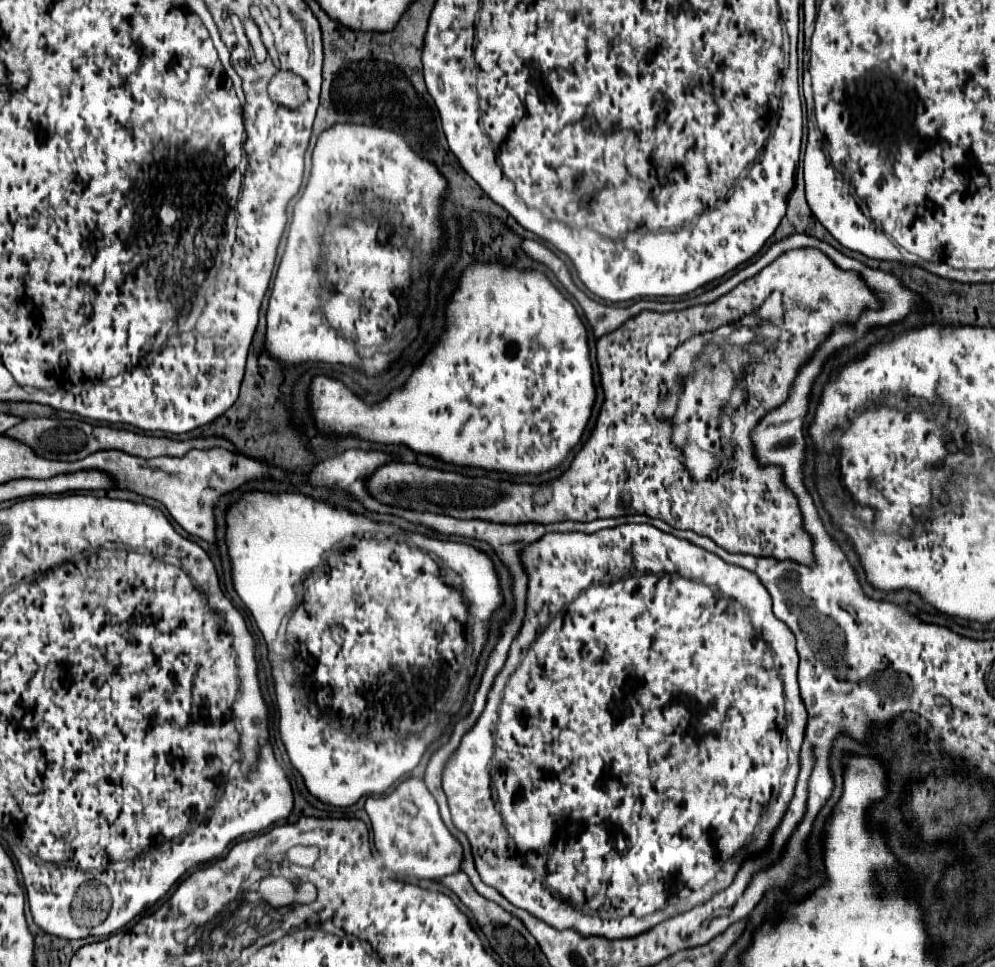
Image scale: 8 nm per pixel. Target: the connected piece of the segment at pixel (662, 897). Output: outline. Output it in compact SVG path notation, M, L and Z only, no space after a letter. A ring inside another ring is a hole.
M627 523L627 525L617 525L617 527L613 527L613 529L601 529L601 531L597 531L597 533L547 533L545 537L541 537L541 539L537 539L535 543L529 543L527 547L523 547L521 549L521 555L519 555L519 559L521 559L521 565L523 565L523 571L525 571L525 575L527 575L527 605L525 605L525 619L523 619L523 627L521 627L521 631L519 631L519 635L513 639L513 643L511 643L511 649L509 649L509 655L507 655L507 661L505 661L505 667L497 673L497 679L493 681L493 687L489 689L489 695L487 695L487 705L485 705L485 709L483 709L483 713L481 713L481 717L477 719L477 723L461 737L461 743L459 743L459 747L453 751L453 755L447 759L447 763L445 763L445 767L443 767L443 791L445 791L445 795L447 795L447 801L449 801L449 809L451 809L451 817L453 817L453 825L459 829L459 831L463 831L465 835L467 835L467 839L469 839L469 843L471 843L471 851L473 851L473 859L475 859L475 867L477 867L477 873L479 873L479 877L489 885L489 887L493 887L493 889L497 889L509 903L513 903L515 907L519 907L519 909L525 909L525 911L529 911L533 917L537 917L537 919L541 919L543 923L547 923L547 925L551 925L553 929L557 929L557 931L561 931L561 929L573 929L573 931L577 931L577 933L581 933L581 935L597 935L597 937L607 937L607 939L627 939L627 937L637 937L637 935L641 935L641 933L645 933L645 931L649 931L649 929L653 929L655 925L659 925L661 921L665 921L665 919L671 919L671 917L675 917L675 915L681 915L681 913L685 913L685 911L691 911L693 907L697 907L697 905L701 905L701 903L707 903L715 893L719 893L719 891L723 891L725 887L729 887L729 883L725 883L725 881L717 881L717 877L719 877L719 873L723 873L725 869L729 869L729 867L725 867L727 863L731 863L733 859L735 859L735 855L741 851L741 849L745 849L751 841L753 841L753 837L755 837L755 829L757 829L757 825L759 825L759 819L761 819L761 811L765 811L765 807L769 805L769 801L777 795L777 803L773 803L773 811L777 811L777 815L773 815L773 827L769 827L767 829L767 841L771 843L771 839L773 839L773 835L775 835L775 831L777 831L777 827L779 827L779 823L783 821L783 817L785 817L785 813L787 813L787 807L789 807L789 801L791 801L791 797L793 797L793 791L795 791L795 783L797 783L797 775L799 775L799 751L801 751L801 743L803 743L803 737L805 737L805 723L807 723L807 711L805 711L805 703L801 703L801 693L799 693L799 687L797 687L797 667L799 667L799 655L797 655L797 649L795 649L795 635L791 633L791 629L785 625L785 623L781 623L781 621L777 621L775 619L775 615L773 615L773 611L771 611L771 595L769 595L769 591L763 587L763 583L759 581L759 577L755 575L755 573L751 573L751 571L747 571L747 569L741 569L741 567L737 567L737 565L729 565L729 563L725 563L721 557L717 557L715 553L709 553L709 551L705 551L705 549L701 549L701 547L697 547L697 545L693 545L693 543L689 543L689 541L685 541L685 539L679 539L679 537L675 537L675 535L671 535L671 533L663 533L663 531L659 531L657 527L653 527L653 525L637 525L637 523ZM645 573L679 573L679 575L645 575ZM763 635L765 635L765 639L769 639L769 645L773 647L773 651L775 651L775 659L777 659L777 667L779 667L779 675L781 675L781 679L785 679L785 691L783 691L783 681L779 679L779 675L777 675L777 667L775 667L775 663L773 663L773 651L771 651L771 647L767 645L767 641L763 639ZM491 779L493 779L493 785L495 785L495 789L497 789L497 803L499 803L499 813L495 811L495 801L493 801L493 797L491 797ZM511 847L515 847L515 855L521 855L521 859L525 859L525 863L529 863L529 865L525 865L525 863L521 863L521 865L517 865L517 867L509 867L509 857L511 857Z

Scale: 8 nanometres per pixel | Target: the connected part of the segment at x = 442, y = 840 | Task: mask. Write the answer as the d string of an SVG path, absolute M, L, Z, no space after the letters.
M409 777L401 785L395 787L393 793L385 797L367 797L365 801L365 811L369 813L371 827L373 827L373 839L379 855L385 861L385 867L395 873L405 873L405 875L415 875L419 879L441 879L445 875L451 875L459 871L461 865L461 845L459 841L449 833L445 823L441 821L437 801L433 795L427 791L423 779Z

